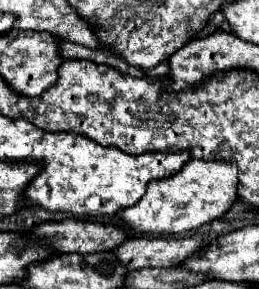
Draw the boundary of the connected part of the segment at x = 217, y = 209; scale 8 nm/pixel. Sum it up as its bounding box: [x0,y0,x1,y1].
[121,159,237,235]

